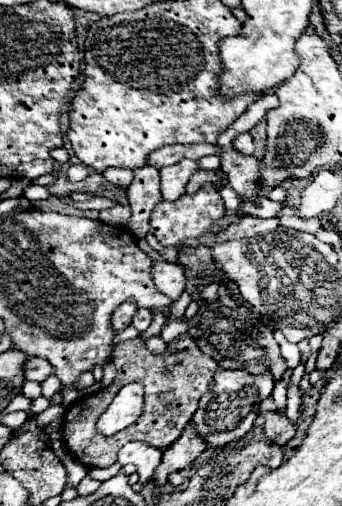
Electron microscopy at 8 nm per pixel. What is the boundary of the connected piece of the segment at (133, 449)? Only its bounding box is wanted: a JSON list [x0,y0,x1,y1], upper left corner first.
[117,442,163,484]

